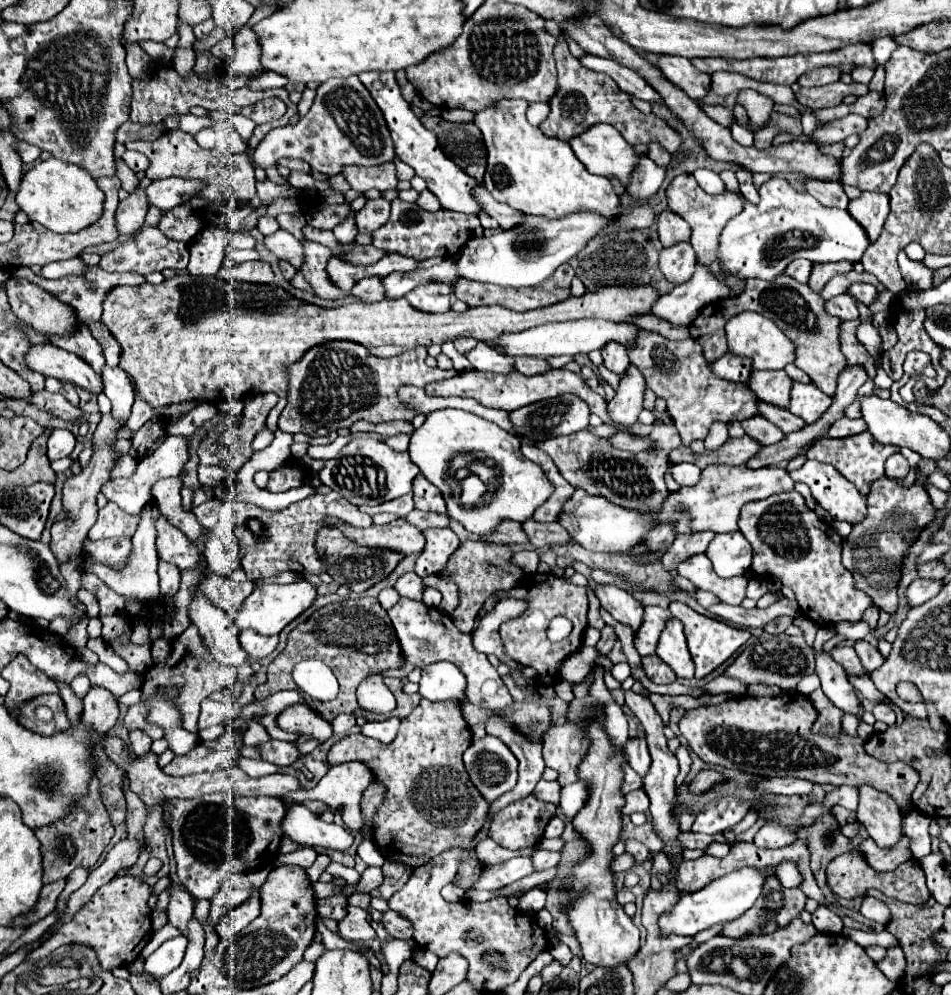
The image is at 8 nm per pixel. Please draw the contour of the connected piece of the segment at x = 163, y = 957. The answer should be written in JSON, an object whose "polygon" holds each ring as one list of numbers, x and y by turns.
{"polygon":[[183,934,163,942,147,960,145,960,145,970,153,974,155,978,167,976,171,970,175,970,185,956,187,948,187,938]]}

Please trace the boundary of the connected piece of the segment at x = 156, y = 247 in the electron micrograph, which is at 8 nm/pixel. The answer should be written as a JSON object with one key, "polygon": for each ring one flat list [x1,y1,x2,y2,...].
{"polygon":[[143,228,137,236,131,236,127,242,119,244,113,252,101,256,99,266,107,272,139,272,139,274,149,274,165,268,175,268,181,270,187,266,189,258,189,246,185,242,175,242,159,234,159,228]]}

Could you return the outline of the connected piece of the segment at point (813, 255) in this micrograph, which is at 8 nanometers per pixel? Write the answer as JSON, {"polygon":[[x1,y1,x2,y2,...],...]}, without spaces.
{"polygon":[[773,176,761,186,761,202,751,204,743,198,743,210,735,218,727,222,721,234,721,244,719,244,719,262,721,266,739,276,739,278,775,278,775,274,781,274,787,266,787,262,793,262,795,258,807,258,811,262,839,262,839,260,851,260,859,262,863,252,869,246,869,234,859,226,859,222,841,208,827,208,813,196,805,192,793,190,787,180]]}

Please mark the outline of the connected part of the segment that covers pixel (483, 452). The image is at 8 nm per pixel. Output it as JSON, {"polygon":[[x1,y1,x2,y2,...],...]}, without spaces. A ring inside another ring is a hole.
{"polygon":[[443,408,443,410,435,410,435,412,427,414,423,426,411,434,409,454,411,454,411,460,419,466,421,474,441,490,441,494,447,502,447,514,451,518,459,520,473,534,491,532,497,526,497,522,501,522,503,518,511,518,517,522,531,518,535,508,541,506,553,490,553,486,551,486,551,482,547,482,541,466,527,460,521,454,517,436,509,434,507,430,499,428,497,424,491,424,489,420,479,418,471,412],[477,458,495,462,495,466,501,470,501,476,497,478,499,484,497,484,497,490,493,492,493,498,489,504,465,508,459,504,459,492,455,488,457,486,455,484,457,468,465,468,465,464,469,464,471,460,477,460]]}

